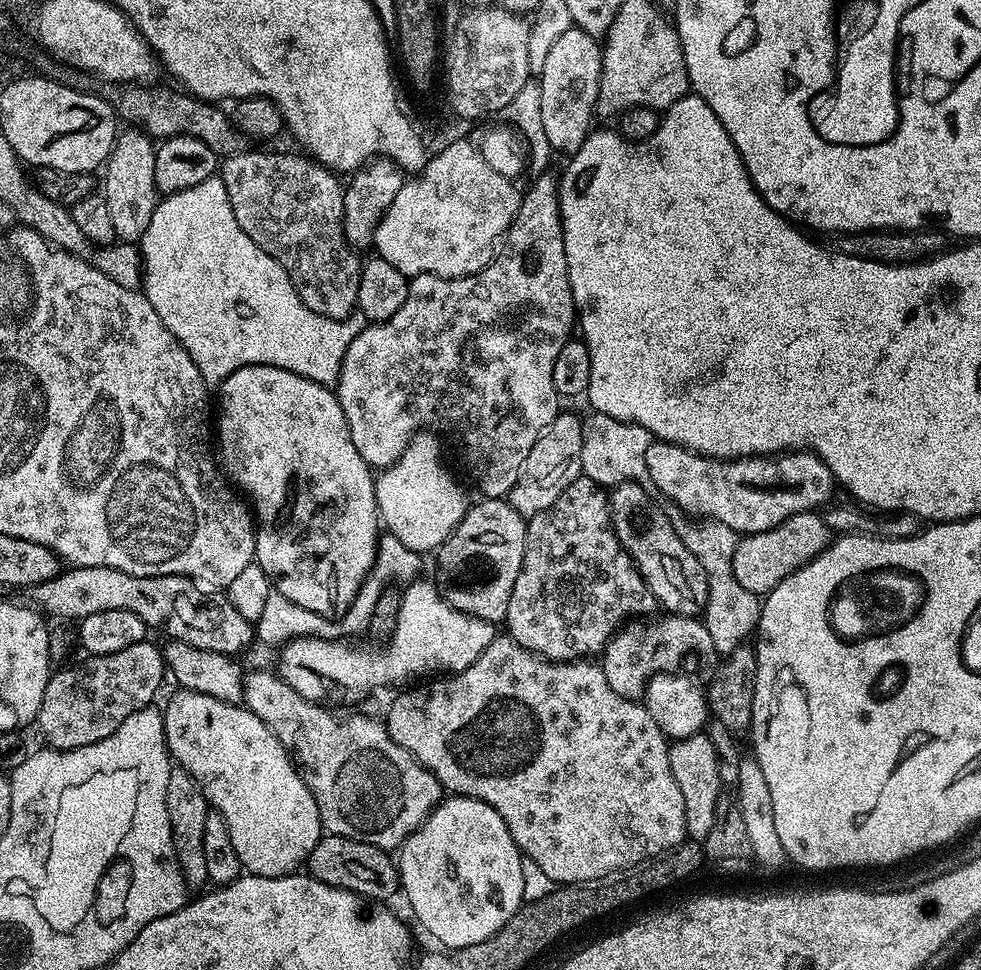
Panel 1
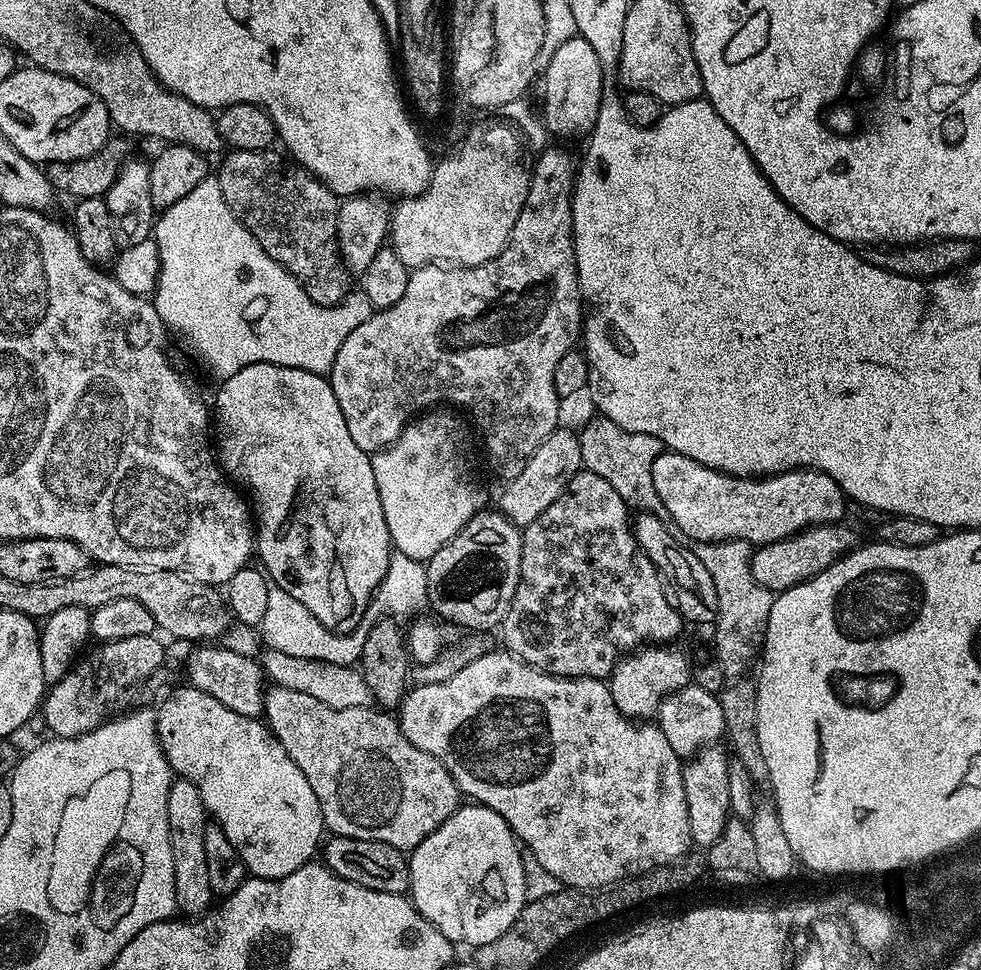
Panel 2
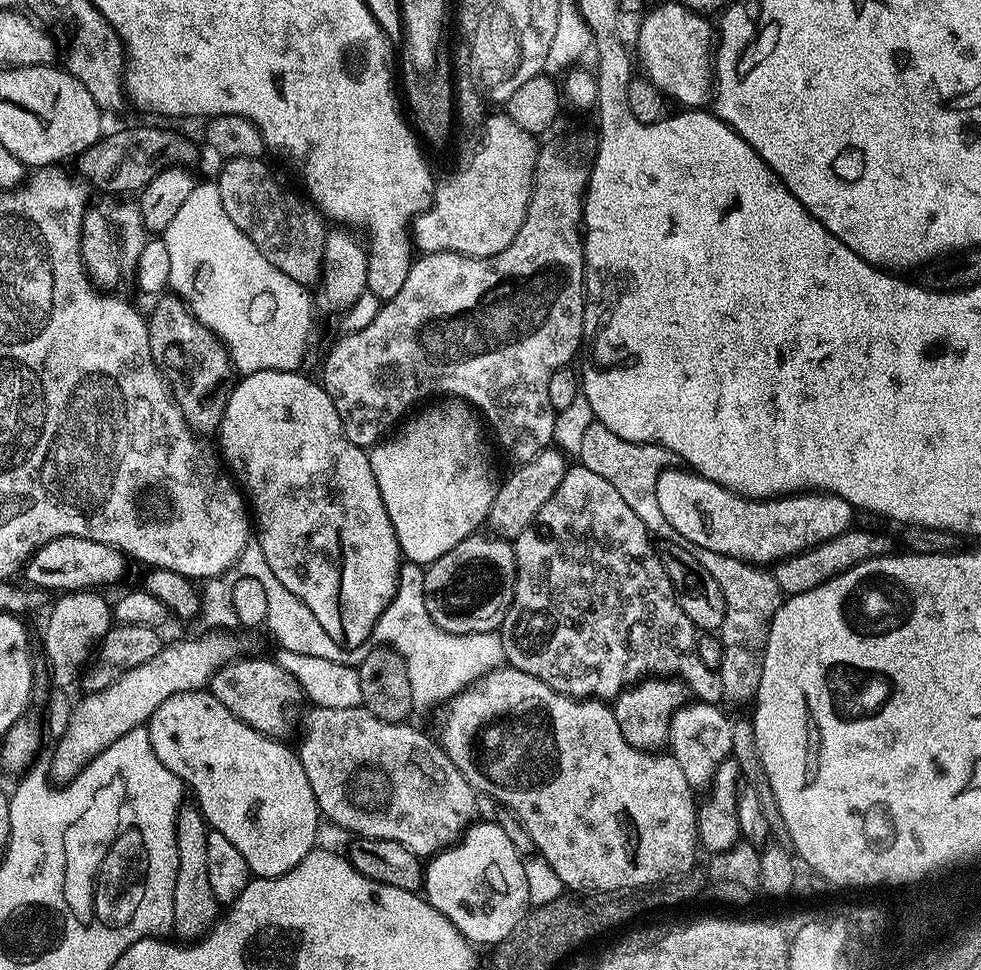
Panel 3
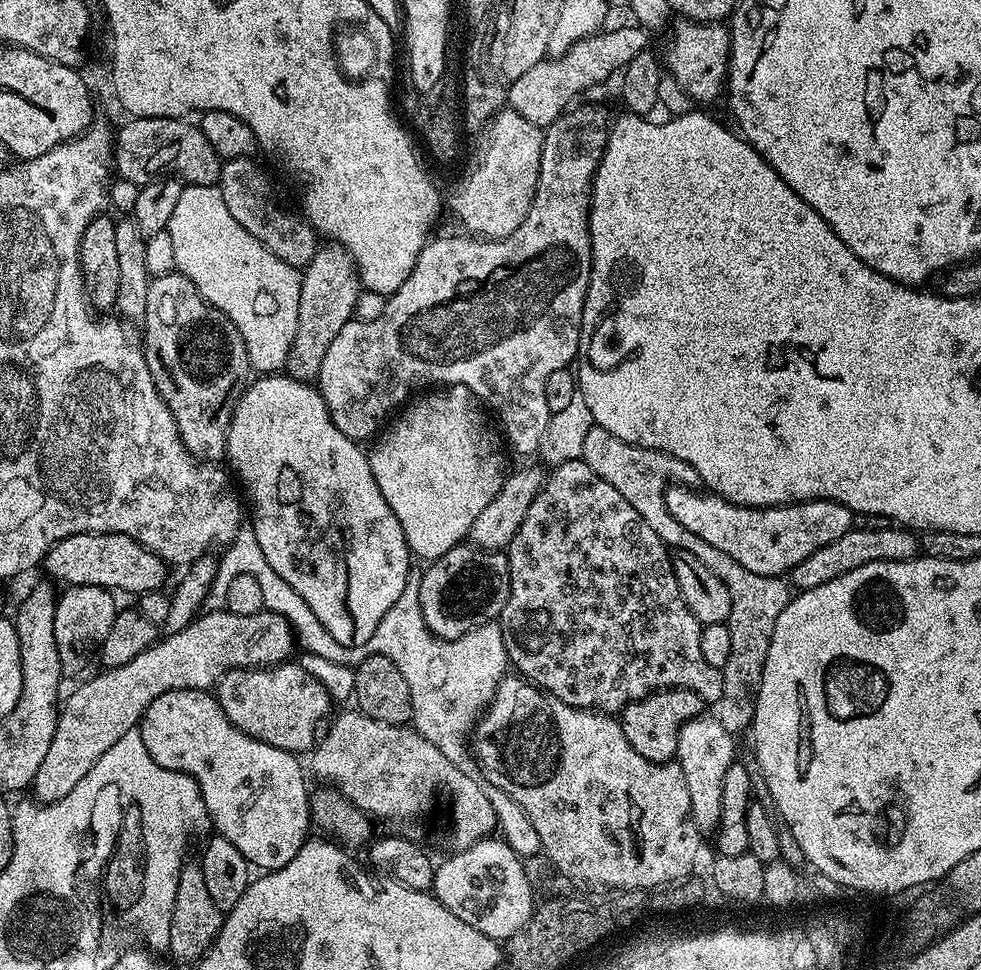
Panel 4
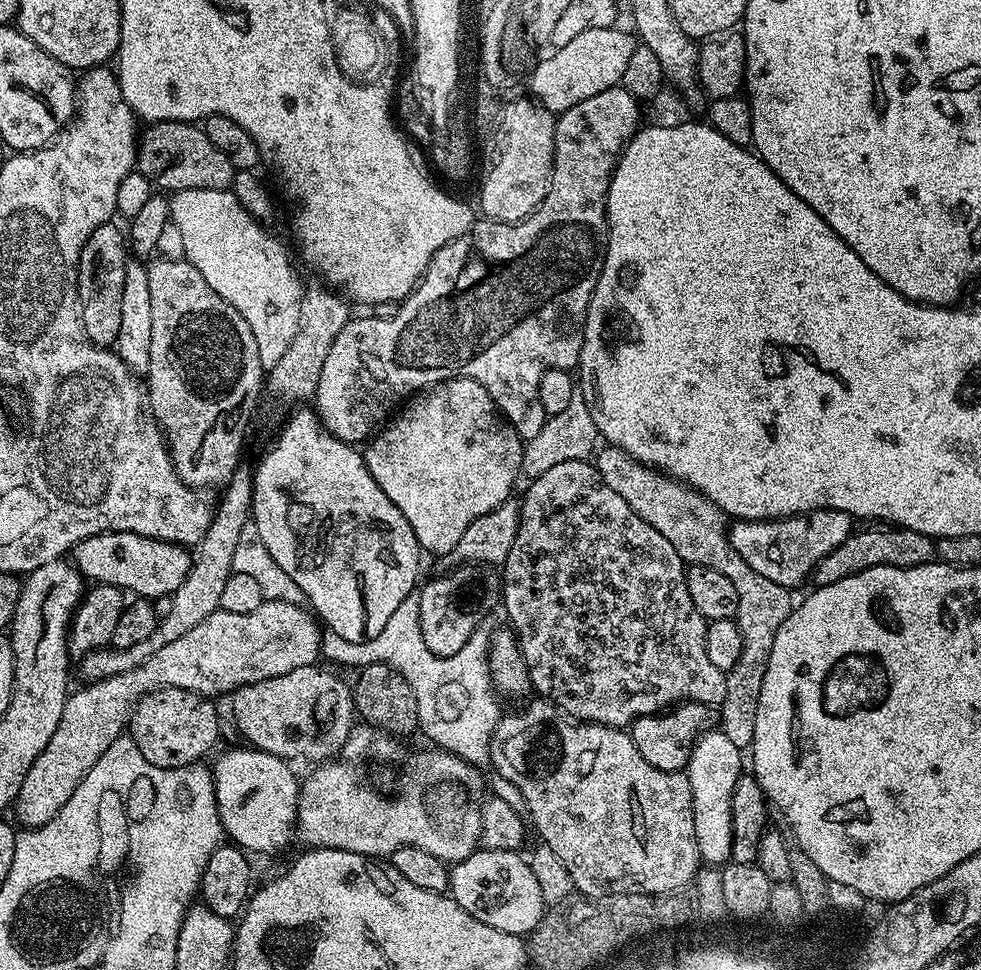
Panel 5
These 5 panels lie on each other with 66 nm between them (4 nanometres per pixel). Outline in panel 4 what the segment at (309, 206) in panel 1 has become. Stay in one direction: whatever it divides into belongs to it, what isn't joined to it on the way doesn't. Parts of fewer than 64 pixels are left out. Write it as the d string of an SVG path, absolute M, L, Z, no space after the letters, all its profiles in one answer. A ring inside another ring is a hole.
M252 158L223 161L218 185L222 198L226 198L226 207L230 209L230 214L234 214L244 232L254 234L254 238L258 238L258 242L262 242L266 250L282 258L282 262L302 270L314 258L318 247L318 233L303 215L296 213L295 216L294 213L287 212L276 201L267 174L255 164L256 162Z

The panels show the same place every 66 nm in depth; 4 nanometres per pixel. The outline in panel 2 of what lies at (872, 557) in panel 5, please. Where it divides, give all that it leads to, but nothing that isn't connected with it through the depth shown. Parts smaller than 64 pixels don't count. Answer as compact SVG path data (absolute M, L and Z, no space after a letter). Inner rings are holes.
M844 522L816 524L790 538L759 545L752 553L752 577L762 586L766 586L766 590L779 594L790 590L790 586L798 586L822 574L826 566L838 562L846 553L857 547L856 532L846 525Z

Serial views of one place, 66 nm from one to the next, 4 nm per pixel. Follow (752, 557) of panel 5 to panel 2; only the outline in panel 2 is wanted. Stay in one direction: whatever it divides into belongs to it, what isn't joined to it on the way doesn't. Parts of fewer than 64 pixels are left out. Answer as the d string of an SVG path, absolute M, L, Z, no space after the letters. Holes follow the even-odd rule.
M663 451L653 460L650 469L650 475L653 478L654 490L656 491L656 499L659 507L664 507L668 511L667 519L673 525L677 524L686 535L687 539L692 542L723 542L726 540L745 540L747 544L759 546L769 544L770 542L778 542L782 538L790 538L794 534L803 532L806 528L812 528L816 524L834 524L845 519L844 504L846 505L846 497L844 491L838 486L838 482L834 482L834 478L830 478L830 474L819 472L816 468L795 468L789 472L779 472L776 476L731 476L725 472L714 470L710 466L706 466L702 462L694 462L694 458L686 458L686 454L678 454L677 452Z

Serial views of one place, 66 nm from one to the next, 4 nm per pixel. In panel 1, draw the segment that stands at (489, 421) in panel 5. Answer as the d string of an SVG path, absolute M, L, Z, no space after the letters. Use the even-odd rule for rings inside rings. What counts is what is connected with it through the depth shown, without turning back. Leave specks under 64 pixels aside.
M432 430L417 432L403 454L375 477L376 510L383 527L404 546L421 554L439 549L470 507L470 500L464 497L459 482L448 473L440 457L440 440L436 434Z

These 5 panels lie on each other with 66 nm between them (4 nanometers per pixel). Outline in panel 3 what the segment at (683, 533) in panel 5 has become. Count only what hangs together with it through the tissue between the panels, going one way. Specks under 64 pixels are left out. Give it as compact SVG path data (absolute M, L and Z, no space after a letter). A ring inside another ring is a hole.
M593 423L587 427L586 434L583 435L577 457L581 467L606 478L606 482L609 482L610 486L613 486L614 490L629 503L630 510L642 519L648 531L655 537L668 542L680 540L678 530L674 530L666 522L658 505L658 474L665 468L671 467L674 462L674 457L668 449L660 444L626 442L625 439L618 437L618 434L614 434L614 430L608 430L606 426ZM692 548L694 558L714 574L714 582L722 586L722 598L726 598L726 618L718 633L722 650L719 674L724 687L724 700L732 704L744 704L755 697L762 682L762 662L766 642L770 634L770 622L782 603L782 593L771 571L763 567L739 560L714 550Z

